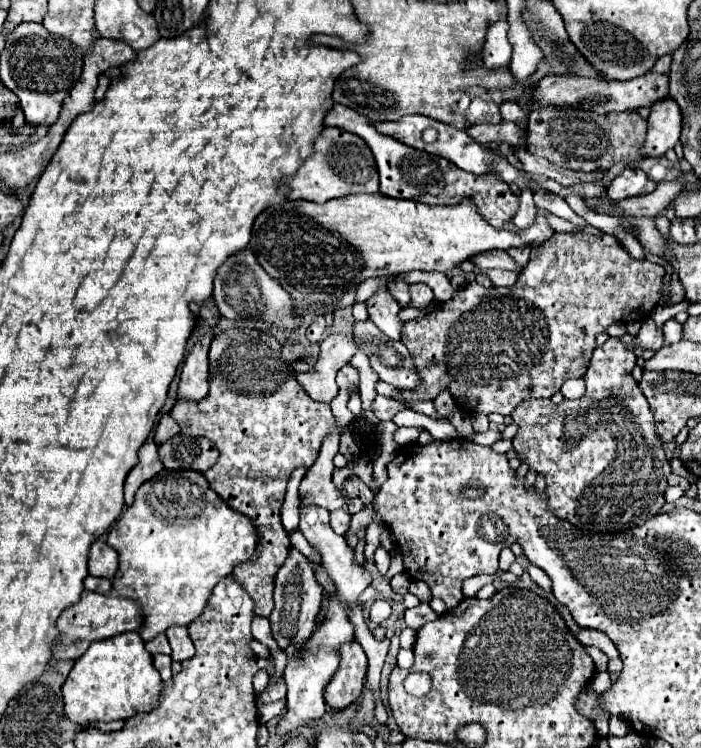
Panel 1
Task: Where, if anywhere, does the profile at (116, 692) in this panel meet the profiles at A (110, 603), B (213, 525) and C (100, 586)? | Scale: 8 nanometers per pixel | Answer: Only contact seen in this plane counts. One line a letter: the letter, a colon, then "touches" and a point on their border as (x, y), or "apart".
A: touches (104, 639)
B: touches (140, 636)
C: apart

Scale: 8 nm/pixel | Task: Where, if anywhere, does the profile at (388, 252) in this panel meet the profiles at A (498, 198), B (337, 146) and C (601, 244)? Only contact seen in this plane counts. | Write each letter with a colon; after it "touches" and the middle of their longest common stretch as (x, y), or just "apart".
A: touches (445, 205)
B: touches (332, 199)
C: touches (545, 241)

